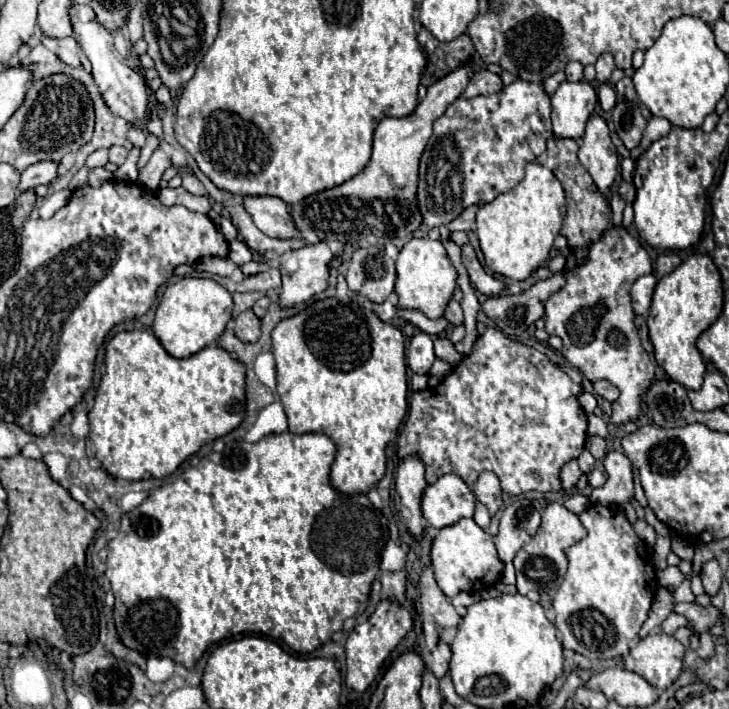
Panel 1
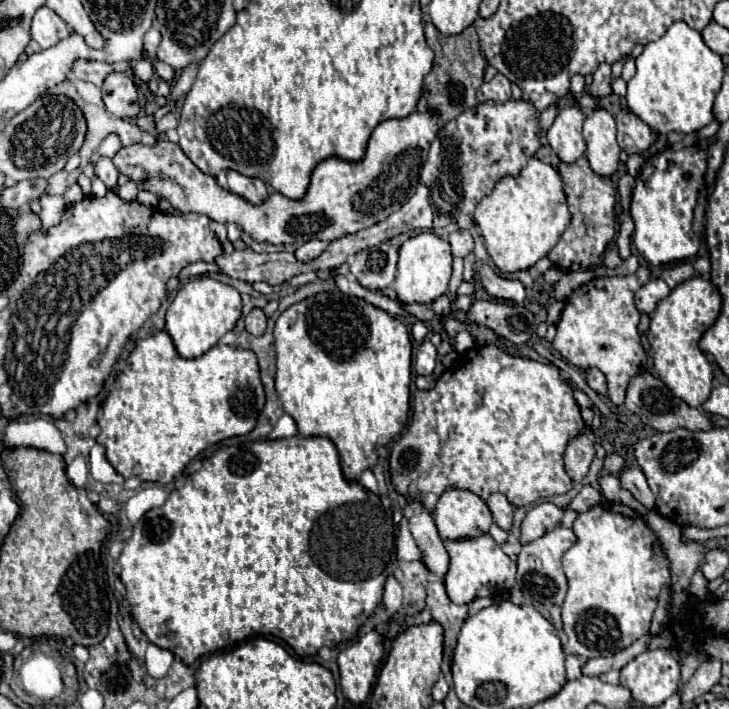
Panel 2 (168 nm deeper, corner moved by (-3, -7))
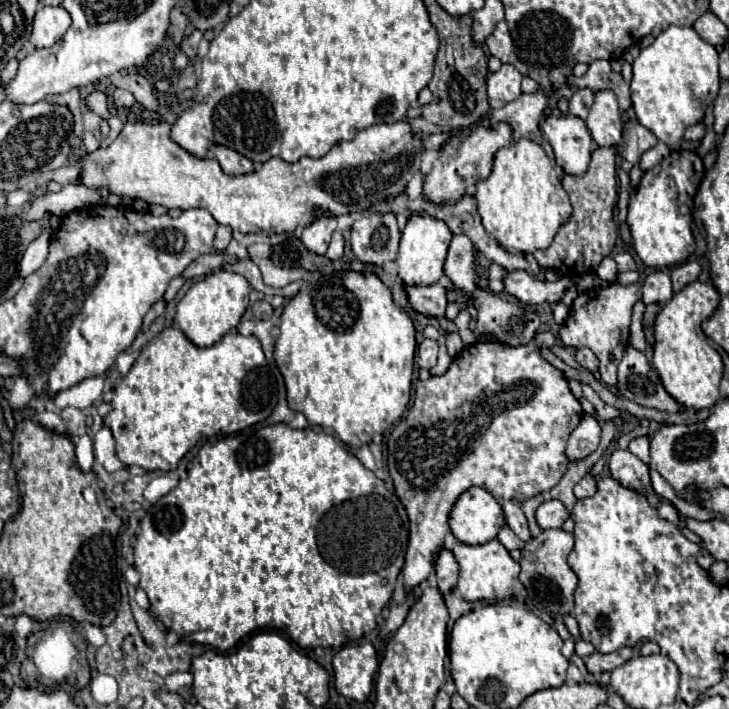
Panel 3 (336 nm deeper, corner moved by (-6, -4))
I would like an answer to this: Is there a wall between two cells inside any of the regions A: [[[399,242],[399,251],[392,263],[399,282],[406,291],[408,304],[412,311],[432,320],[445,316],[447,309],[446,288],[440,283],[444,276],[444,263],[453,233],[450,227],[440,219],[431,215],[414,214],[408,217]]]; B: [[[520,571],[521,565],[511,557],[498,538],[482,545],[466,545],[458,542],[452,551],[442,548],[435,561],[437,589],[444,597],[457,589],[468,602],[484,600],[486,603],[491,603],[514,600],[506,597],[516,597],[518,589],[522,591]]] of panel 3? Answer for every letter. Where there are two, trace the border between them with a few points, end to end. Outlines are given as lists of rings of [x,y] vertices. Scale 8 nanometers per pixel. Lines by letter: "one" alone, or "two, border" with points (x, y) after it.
A: two, border (439, 282), (421, 284), (403, 284)
B: two, border (451, 551), (458, 566), (456, 588)

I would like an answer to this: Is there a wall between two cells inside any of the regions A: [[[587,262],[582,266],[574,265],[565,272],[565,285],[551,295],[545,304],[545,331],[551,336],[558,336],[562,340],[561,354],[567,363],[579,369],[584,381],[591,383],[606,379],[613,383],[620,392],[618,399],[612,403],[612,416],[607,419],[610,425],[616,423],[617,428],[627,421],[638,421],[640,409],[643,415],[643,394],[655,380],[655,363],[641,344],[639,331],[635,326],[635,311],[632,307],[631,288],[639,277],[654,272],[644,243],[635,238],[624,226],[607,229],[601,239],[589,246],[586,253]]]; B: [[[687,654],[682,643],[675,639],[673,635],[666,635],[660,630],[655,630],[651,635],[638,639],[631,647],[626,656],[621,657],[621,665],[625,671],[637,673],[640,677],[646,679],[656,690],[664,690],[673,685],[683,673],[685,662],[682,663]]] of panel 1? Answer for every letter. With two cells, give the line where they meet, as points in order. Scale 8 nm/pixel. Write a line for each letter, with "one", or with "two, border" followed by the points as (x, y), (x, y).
A: one
B: one

